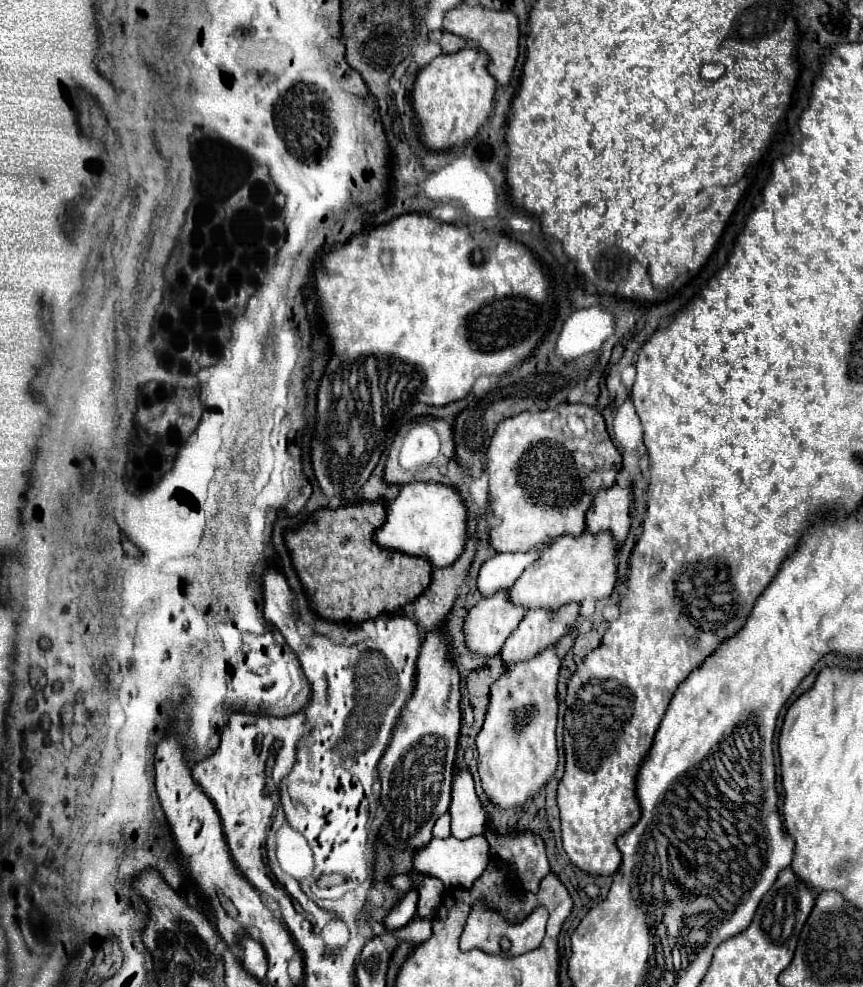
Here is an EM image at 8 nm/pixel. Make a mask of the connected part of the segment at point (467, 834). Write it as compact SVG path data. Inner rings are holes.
M470 771L454 775L452 783L452 803L448 809L452 817L452 837L470 839L476 833L484 833L486 811L474 791L474 781Z

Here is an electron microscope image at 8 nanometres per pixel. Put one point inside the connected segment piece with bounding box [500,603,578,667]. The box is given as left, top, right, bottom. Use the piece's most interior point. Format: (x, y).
(538, 630)

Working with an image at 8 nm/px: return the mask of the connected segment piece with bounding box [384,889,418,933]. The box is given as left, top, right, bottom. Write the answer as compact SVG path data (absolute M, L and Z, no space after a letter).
M410 889L400 901L396 907L392 907L392 911L386 915L384 919L384 929L388 933L394 933L398 929L402 929L408 921L414 919L416 915L416 905L418 905L418 891L416 889Z

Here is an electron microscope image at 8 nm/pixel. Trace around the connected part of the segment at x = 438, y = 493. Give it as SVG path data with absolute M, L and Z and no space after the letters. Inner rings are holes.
M418 481L400 485L398 495L386 501L386 519L374 529L374 541L382 549L424 557L432 567L452 565L466 541L466 507L454 487Z

